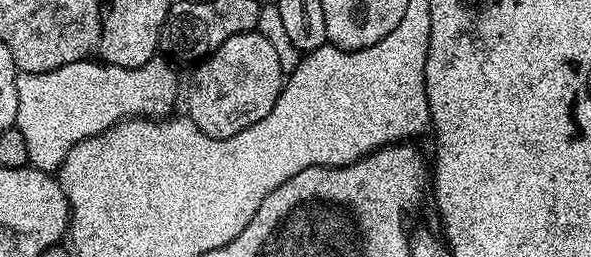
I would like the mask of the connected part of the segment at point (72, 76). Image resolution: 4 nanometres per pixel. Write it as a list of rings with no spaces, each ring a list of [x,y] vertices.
[[[155,57],[139,67],[117,67],[111,63],[82,59],[48,73],[20,73],[16,77],[16,125],[24,133],[28,145],[29,166],[37,171],[57,172],[64,157],[80,141],[104,133],[124,119],[135,117],[166,117],[171,114],[174,102],[179,102],[178,79],[165,58]]]

